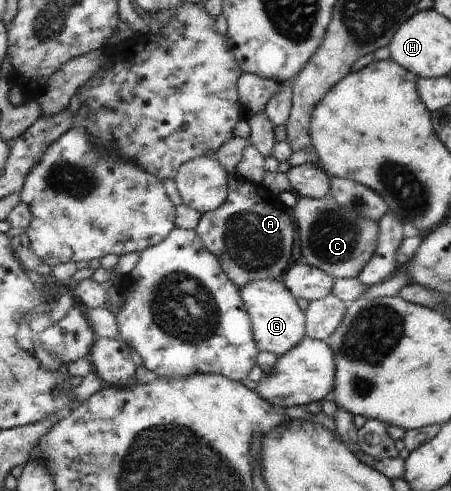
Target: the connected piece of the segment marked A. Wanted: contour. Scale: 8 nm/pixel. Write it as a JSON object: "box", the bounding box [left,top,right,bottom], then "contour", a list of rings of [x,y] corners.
{"box":[195,172,300,288],"contour":[[[234,172],[230,174],[228,182],[227,201],[215,211],[202,214],[195,231],[203,240],[206,248],[219,258],[223,271],[240,288],[255,280],[281,279],[291,267],[295,267],[295,247],[300,247],[299,224],[292,215],[293,211],[286,208],[279,201],[279,197],[264,186],[235,176]]]}

